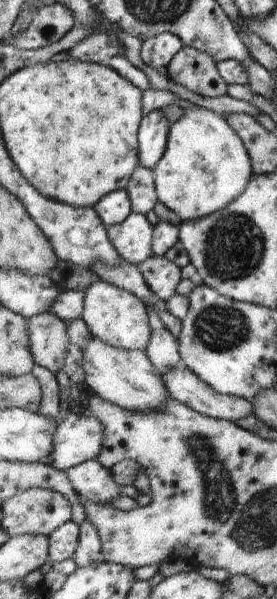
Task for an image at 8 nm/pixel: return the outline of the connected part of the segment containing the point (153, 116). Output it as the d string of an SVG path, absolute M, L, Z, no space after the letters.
M153 110L147 113L140 127L140 164L143 167L154 169L163 159L169 123L161 110Z

